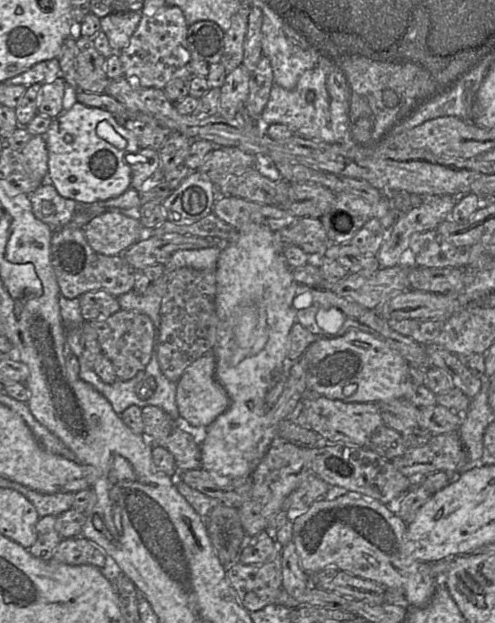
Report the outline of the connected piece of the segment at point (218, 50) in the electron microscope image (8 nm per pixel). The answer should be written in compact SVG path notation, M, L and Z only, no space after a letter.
M199 21L188 27L191 76L207 77L210 68L220 63L225 32L212 21Z

